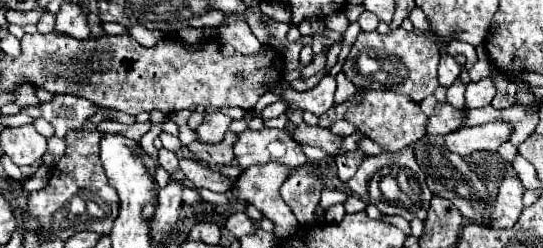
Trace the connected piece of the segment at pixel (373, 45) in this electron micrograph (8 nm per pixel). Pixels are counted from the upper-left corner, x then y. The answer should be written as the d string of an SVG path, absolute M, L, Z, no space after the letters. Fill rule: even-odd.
M395 29L389 35L377 31L359 33L355 45L351 47L349 57L343 63L343 71L349 81L359 89L379 89L395 91L411 97L413 101L423 101L427 95L433 95L439 87L437 83L437 65L439 65L439 47L425 35L407 33L405 29ZM365 61L365 67L363 67Z

